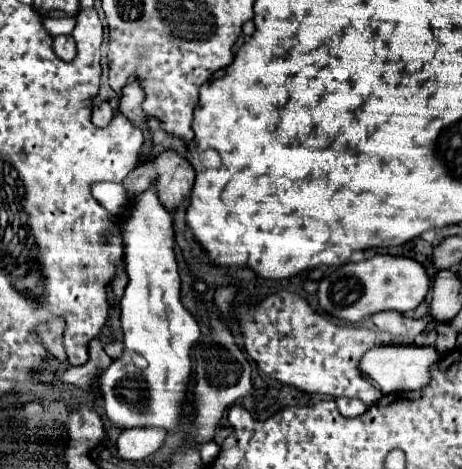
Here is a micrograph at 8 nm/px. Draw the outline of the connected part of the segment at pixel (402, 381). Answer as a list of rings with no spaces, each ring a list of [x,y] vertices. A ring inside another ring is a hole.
[[[379,346],[369,350],[361,360],[361,372],[375,380],[385,394],[423,390],[431,380],[431,366],[439,362],[439,352],[429,346]]]

